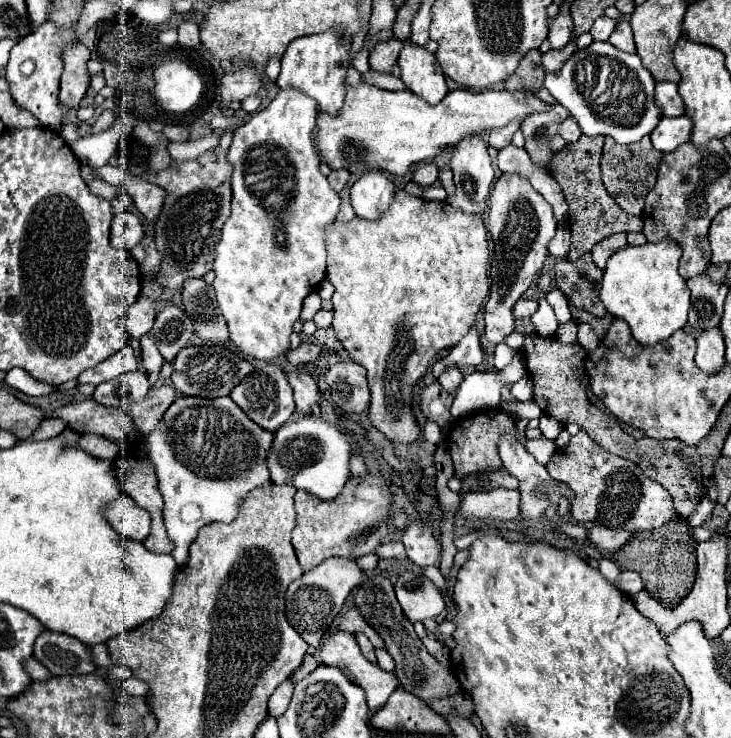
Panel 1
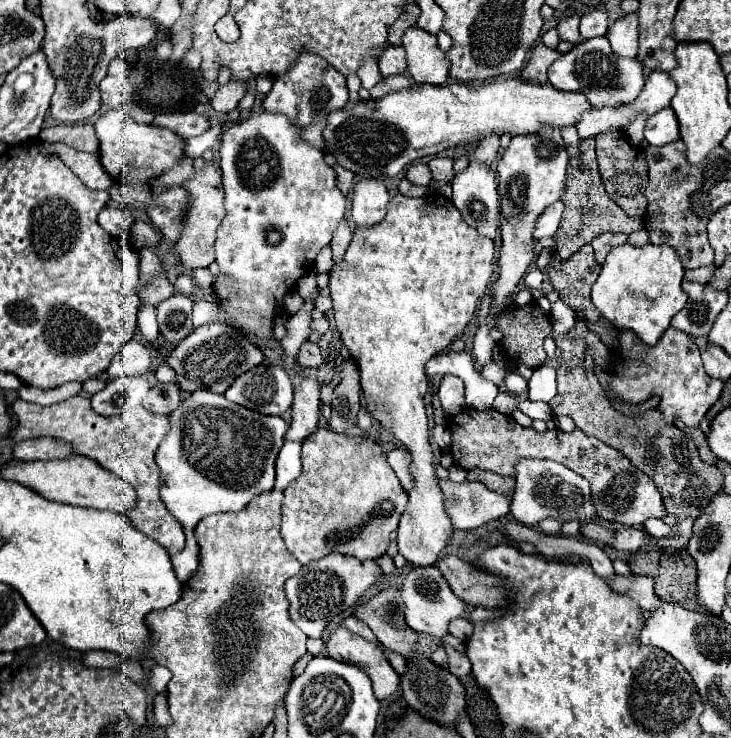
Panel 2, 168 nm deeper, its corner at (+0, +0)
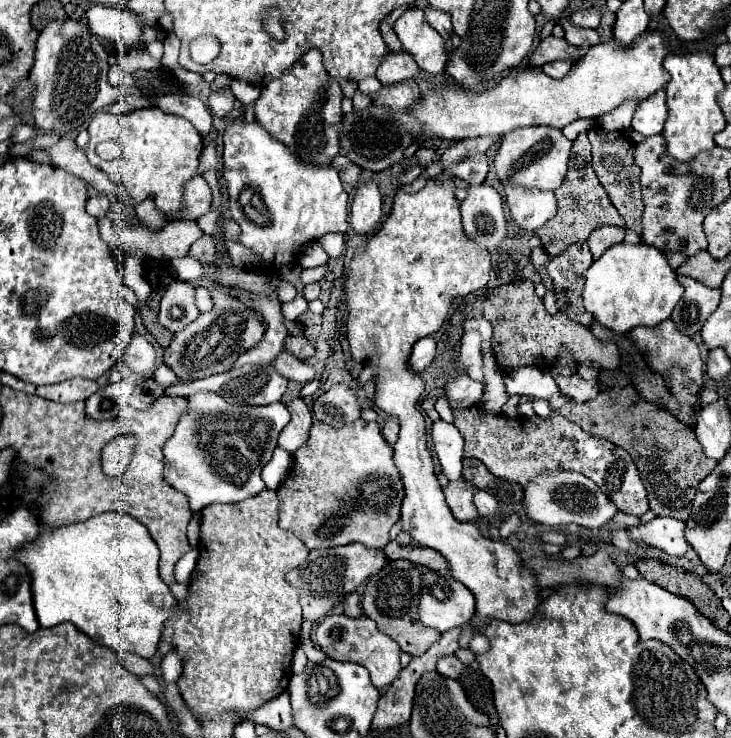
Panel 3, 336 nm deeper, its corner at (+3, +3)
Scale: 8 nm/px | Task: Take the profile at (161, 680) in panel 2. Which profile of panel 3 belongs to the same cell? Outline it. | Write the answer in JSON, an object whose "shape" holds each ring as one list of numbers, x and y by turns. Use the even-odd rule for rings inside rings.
{"shape":[[170,650,164,660,162,660,162,678,164,682,176,682,182,674,182,658,178,656,176,650]]}

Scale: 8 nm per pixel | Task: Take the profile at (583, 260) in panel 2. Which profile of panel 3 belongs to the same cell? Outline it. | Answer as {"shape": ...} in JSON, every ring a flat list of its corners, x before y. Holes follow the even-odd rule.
{"shape":[[586,242,572,244,558,256,554,256,548,264,548,276,552,278,554,292,556,292,556,306,560,312,568,314,570,320,590,326,592,316,584,310,582,304,582,288,584,288,584,274,594,262,590,248]]}

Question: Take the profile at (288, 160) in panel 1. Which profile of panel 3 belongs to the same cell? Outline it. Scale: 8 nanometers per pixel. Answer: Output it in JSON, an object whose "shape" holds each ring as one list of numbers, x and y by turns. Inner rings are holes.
{"shape":[[234,122,224,132,224,170,222,178,228,186,228,208,234,222,240,224,240,240,244,246,252,248,262,256,262,264,270,268,280,268,298,258,304,244,320,238,328,232,346,232,348,194,344,192,338,172,330,166,312,166,300,162,282,142,276,142,258,122]]}

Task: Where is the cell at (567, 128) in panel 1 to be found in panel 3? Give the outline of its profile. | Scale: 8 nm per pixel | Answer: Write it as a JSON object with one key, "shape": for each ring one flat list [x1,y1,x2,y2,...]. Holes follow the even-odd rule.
{"shape":[[624,102,624,106,618,106,610,114,600,116,598,124,604,126,604,130,628,130,636,106,638,106,638,102]]}

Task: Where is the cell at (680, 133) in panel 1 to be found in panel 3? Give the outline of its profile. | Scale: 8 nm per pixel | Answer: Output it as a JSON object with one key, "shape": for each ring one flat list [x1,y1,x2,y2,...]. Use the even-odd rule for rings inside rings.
{"shape":[[660,90,660,92,656,92,656,96,638,104,638,108,634,112,634,118,632,118,632,128,636,132,640,132,642,136,660,134,666,118,668,118,666,92]]}

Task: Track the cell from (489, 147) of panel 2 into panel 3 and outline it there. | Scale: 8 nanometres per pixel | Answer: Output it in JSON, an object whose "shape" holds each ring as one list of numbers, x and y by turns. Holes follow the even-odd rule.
{"shape":[[478,154,478,156,472,156,472,158,456,162,446,172,450,172,452,176,456,176,456,178,472,184,472,186,476,186,476,184,484,182,484,178,488,174,488,162,486,162,484,154]]}

